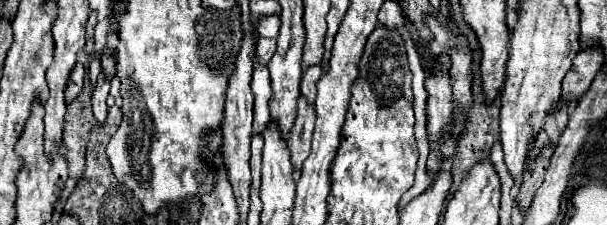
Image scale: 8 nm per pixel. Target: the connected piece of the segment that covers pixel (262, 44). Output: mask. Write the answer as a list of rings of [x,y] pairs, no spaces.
[[[259,37],[256,43],[256,55],[258,59],[268,59],[275,53],[276,51],[276,39]]]

